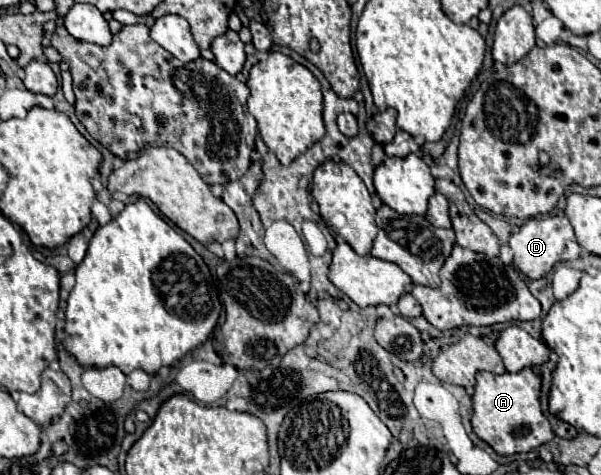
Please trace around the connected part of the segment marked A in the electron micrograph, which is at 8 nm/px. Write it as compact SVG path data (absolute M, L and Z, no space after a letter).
M521 369L517 373L489 373L477 371L475 375L475 391L473 391L473 417L471 425L479 439L489 443L499 455L517 455L531 451L543 443L549 443L555 433L541 411L539 393L541 379L529 369Z

